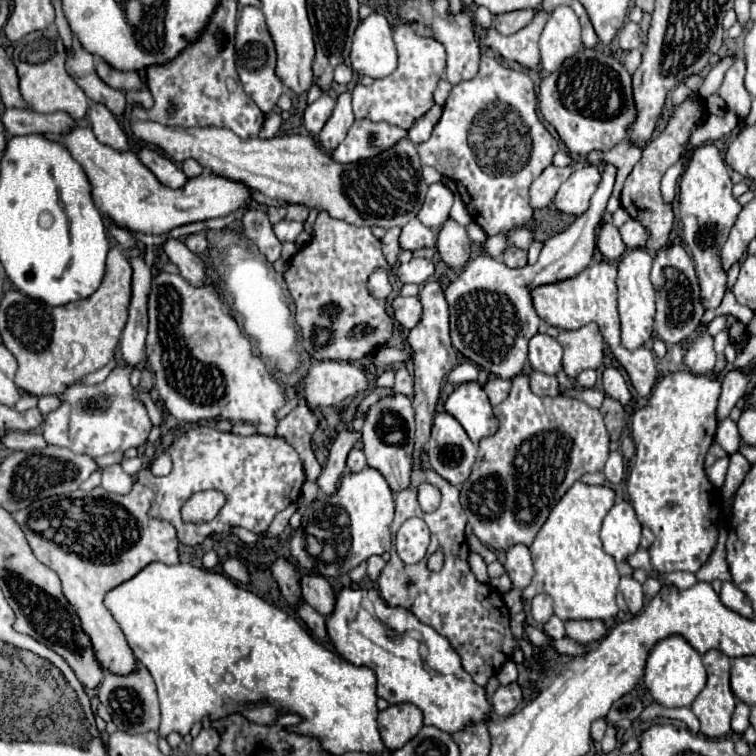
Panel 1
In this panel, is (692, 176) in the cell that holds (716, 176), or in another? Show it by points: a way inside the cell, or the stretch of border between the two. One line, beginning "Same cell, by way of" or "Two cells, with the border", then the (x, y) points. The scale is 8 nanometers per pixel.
Same cell, by way of (709, 183), (696, 174)

